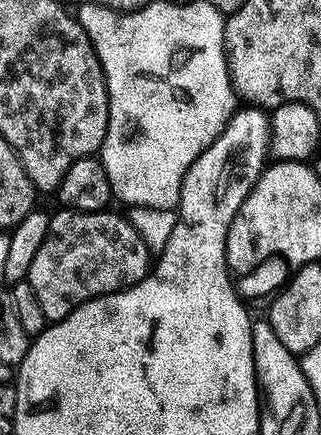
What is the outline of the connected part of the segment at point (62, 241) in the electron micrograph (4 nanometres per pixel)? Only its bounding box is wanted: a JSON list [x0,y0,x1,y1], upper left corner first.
[26,207,152,321]

